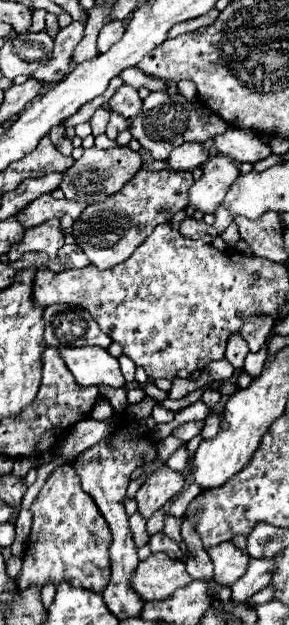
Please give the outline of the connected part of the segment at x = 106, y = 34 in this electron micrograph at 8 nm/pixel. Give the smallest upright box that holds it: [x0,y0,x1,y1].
[97,20,125,54]

